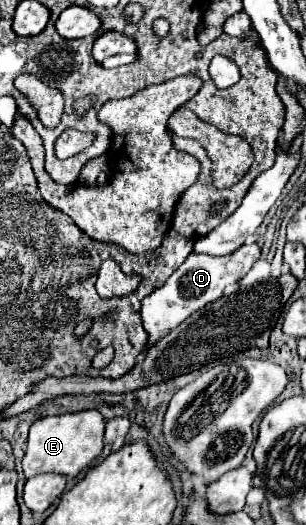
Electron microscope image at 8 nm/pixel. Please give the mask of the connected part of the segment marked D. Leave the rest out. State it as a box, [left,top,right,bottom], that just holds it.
[141,241,261,347]

